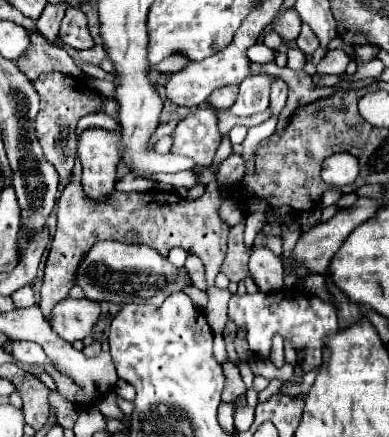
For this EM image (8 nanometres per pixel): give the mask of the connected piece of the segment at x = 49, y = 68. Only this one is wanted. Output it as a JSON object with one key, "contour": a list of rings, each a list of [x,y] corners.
{"contour":[[[31,32],[31,46],[17,60],[17,66],[29,80],[35,80],[47,72],[63,72],[67,76],[79,76],[81,72],[61,46],[47,44],[47,40],[35,32]]]}

